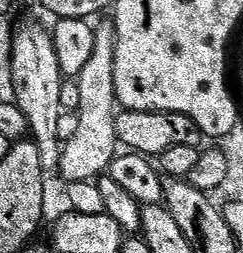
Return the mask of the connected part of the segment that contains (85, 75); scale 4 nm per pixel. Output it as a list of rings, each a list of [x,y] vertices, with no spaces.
[[[113,24],[98,25],[94,31],[96,47],[92,51],[92,59],[80,71],[77,80],[80,85],[81,100],[77,113],[80,117],[80,128],[71,137],[65,138],[62,147],[62,157],[59,159],[57,172],[62,175],[63,182],[94,181],[109,170],[110,164],[120,152],[120,142],[116,131],[116,119],[120,112],[118,96],[116,95],[116,79],[114,78],[114,27]]]

